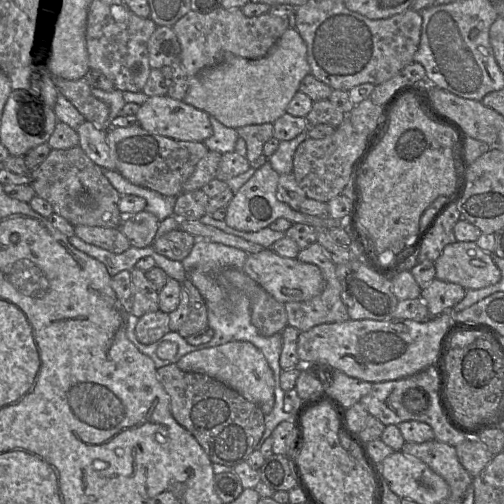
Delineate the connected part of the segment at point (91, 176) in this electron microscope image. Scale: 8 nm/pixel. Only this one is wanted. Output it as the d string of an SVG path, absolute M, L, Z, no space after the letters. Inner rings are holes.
M79 146L52 149L47 158L28 174L36 195L46 200L54 213L74 226L119 228L124 219L118 208L121 195L105 177L104 169L95 164Z

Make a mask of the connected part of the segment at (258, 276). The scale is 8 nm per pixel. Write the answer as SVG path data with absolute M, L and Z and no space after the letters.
M264 248L260 252L249 254L242 270L282 303L310 300L321 294L325 286L323 275L318 266L296 258L280 256L271 248Z

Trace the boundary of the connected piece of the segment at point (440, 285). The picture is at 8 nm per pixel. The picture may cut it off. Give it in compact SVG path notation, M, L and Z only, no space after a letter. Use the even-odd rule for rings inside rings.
M435 278L421 290L420 299L427 306L431 316L438 316L444 312L449 312L465 297L466 291L459 284Z

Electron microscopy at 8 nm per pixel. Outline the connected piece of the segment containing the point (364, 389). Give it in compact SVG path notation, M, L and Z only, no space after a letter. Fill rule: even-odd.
M341 371L331 373L331 381L325 390L330 396L340 401L347 408L359 403L372 388L372 383L346 375Z

